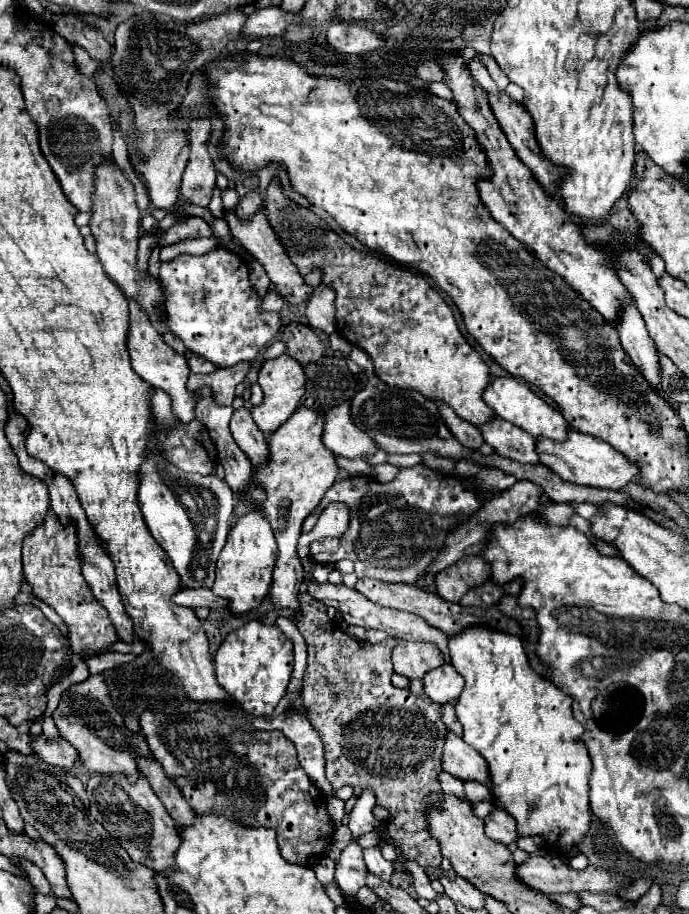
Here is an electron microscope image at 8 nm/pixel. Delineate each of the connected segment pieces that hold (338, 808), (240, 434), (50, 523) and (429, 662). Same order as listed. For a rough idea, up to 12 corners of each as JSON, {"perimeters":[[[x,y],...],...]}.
{"perimeters":[[[337,796],[327,798],[329,816],[341,826],[345,804]],[[247,408],[233,412],[231,434],[251,464],[267,460],[265,434]],[[47,512],[23,540],[33,594],[73,652],[117,642],[77,558],[77,528]],[[399,640],[395,672],[409,680],[423,678],[445,664],[429,642]]]}

